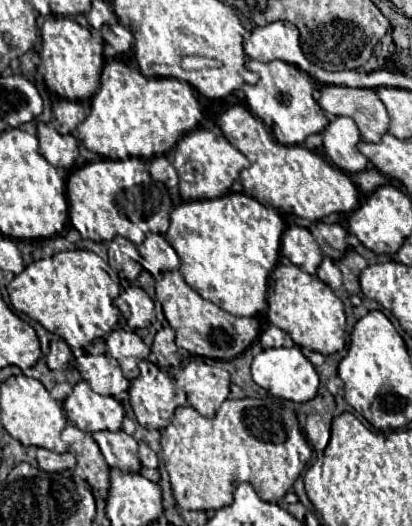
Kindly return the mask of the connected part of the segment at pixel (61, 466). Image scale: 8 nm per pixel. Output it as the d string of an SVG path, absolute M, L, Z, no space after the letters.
M38 449L38 465L42 471L46 473L56 473L56 471L64 471L64 469L74 469L76 467L76 457L66 451L66 453L54 453L50 449Z

